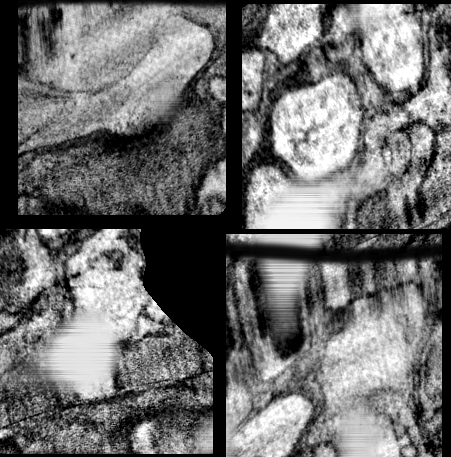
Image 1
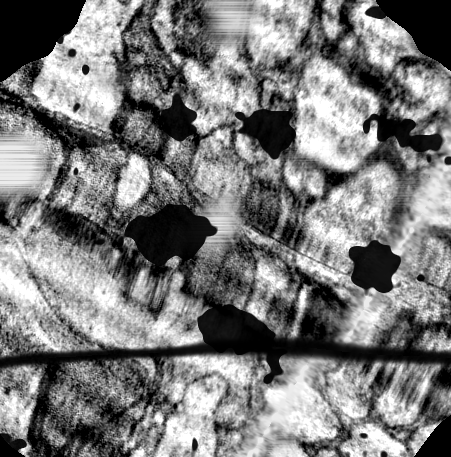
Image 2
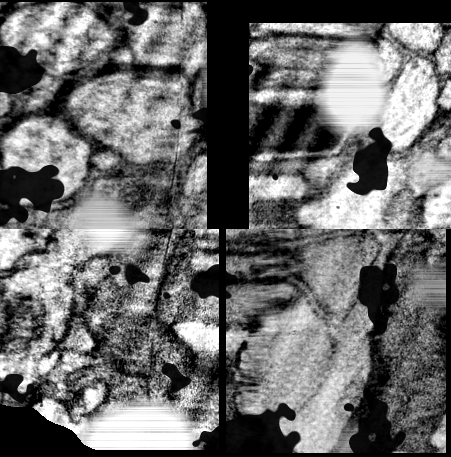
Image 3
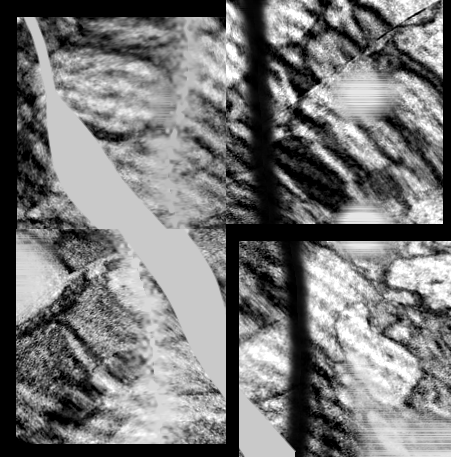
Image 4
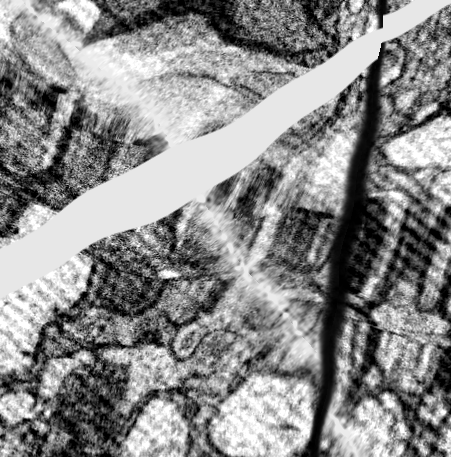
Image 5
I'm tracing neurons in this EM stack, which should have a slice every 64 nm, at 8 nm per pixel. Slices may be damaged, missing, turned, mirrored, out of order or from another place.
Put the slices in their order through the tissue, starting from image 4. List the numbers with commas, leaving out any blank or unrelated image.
4, 2, 5, 1, 3

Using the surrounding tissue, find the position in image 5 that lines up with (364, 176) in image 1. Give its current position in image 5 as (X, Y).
(255, 352)

